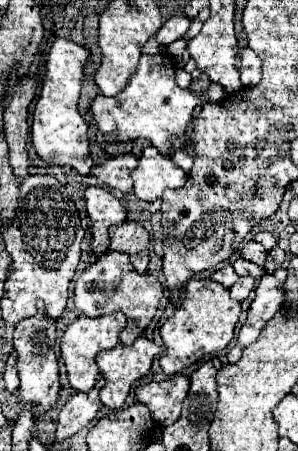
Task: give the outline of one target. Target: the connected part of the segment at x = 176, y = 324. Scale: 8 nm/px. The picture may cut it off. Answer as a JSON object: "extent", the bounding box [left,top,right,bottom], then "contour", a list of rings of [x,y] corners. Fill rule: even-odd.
{"extent":[161,280,241,374],"contour":[[[189,280],[185,288],[183,304],[161,326],[161,338],[165,344],[165,356],[161,356],[161,368],[165,374],[177,374],[179,370],[195,364],[203,356],[221,352],[233,340],[235,324],[241,316],[241,304],[229,296],[229,290],[215,280]]]}

